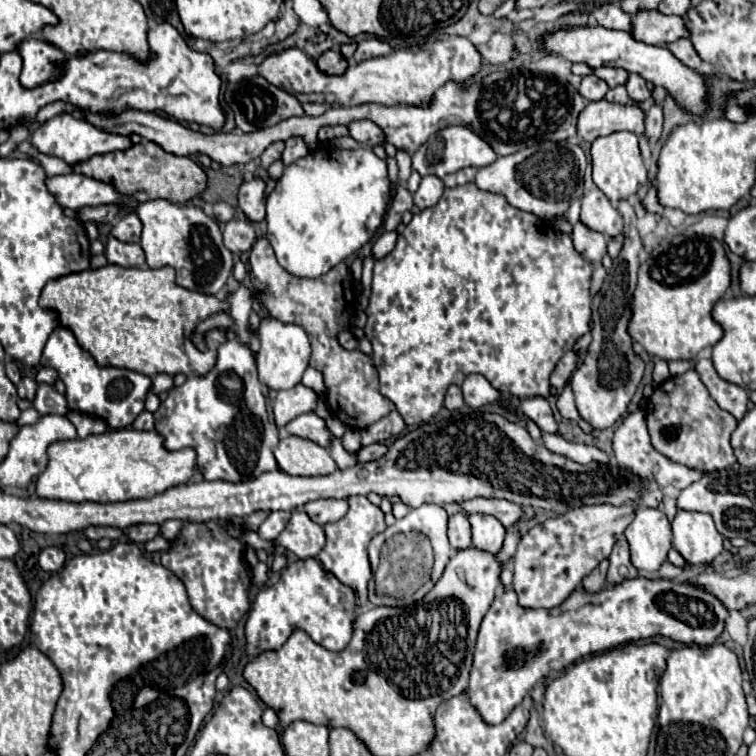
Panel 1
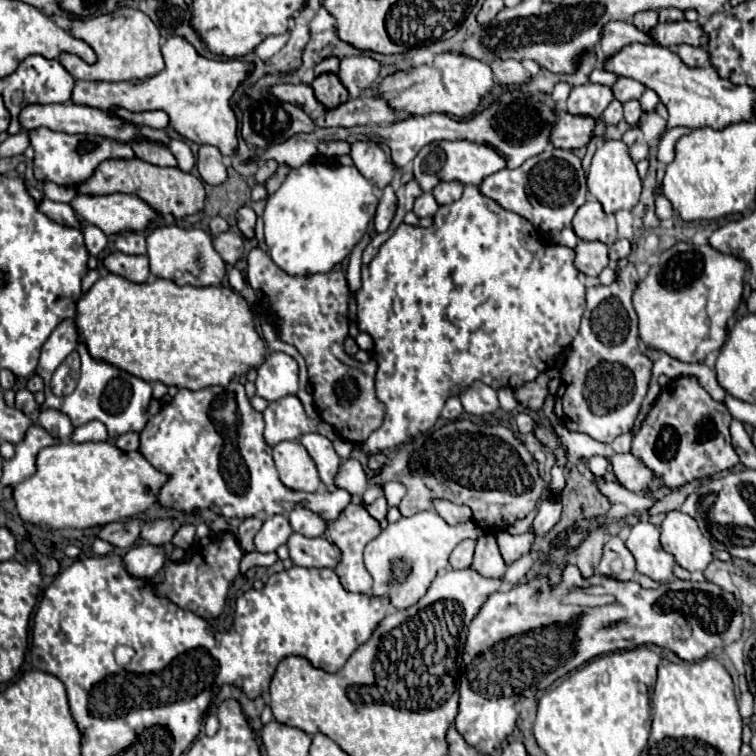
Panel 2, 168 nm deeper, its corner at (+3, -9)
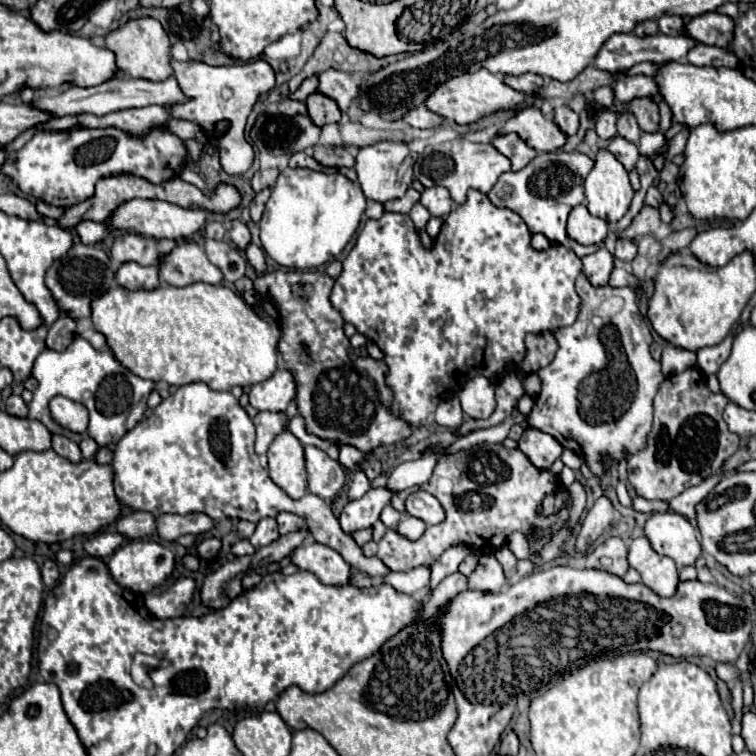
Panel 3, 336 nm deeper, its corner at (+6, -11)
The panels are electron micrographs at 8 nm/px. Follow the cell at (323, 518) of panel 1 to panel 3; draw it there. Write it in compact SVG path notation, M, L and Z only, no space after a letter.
M279 512L275 520L279 524L279 534L289 534L299 528L305 528L305 520L301 520L301 516L291 514L291 512Z

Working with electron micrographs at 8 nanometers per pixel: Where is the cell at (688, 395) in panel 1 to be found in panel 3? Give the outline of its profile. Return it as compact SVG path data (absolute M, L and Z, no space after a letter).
M691 366L681 374L667 376L663 384L657 390L655 396L655 420L653 428L647 438L647 448L633 454L627 460L627 472L629 472L629 484L635 488L637 496L643 496L647 500L671 500L679 496L683 490L701 484L711 474L719 472L723 462L733 456L739 448L739 436L731 434L725 420L723 420L723 408L729 402L729 398L723 392L711 392L707 386L705 374L701 374L699 368Z

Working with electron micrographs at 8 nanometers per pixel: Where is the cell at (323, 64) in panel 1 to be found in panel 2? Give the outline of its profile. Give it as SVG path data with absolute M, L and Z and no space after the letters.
M320 74L314 78L312 82L314 94L316 98L326 106L326 108L334 108L338 104L344 102L344 84L340 82L340 78L336 74Z

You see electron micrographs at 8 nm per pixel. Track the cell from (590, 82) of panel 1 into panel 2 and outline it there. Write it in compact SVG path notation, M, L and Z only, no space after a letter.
M602 84L574 86L570 92L570 98L568 98L568 112L600 116L612 100L614 100L614 96L608 86L602 86Z

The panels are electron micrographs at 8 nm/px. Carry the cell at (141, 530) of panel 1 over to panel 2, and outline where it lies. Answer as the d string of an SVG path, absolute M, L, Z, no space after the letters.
M176 518L150 520L150 522L144 522L140 538L154 544L154 546L162 546L162 544L168 544L172 540L178 526L180 526L180 522Z

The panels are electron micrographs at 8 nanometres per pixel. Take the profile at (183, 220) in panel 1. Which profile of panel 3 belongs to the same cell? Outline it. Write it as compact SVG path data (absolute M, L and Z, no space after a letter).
M195 242L177 244L163 260L159 276L171 286L189 286L193 282L219 284L223 280L221 270L209 262L203 248Z

